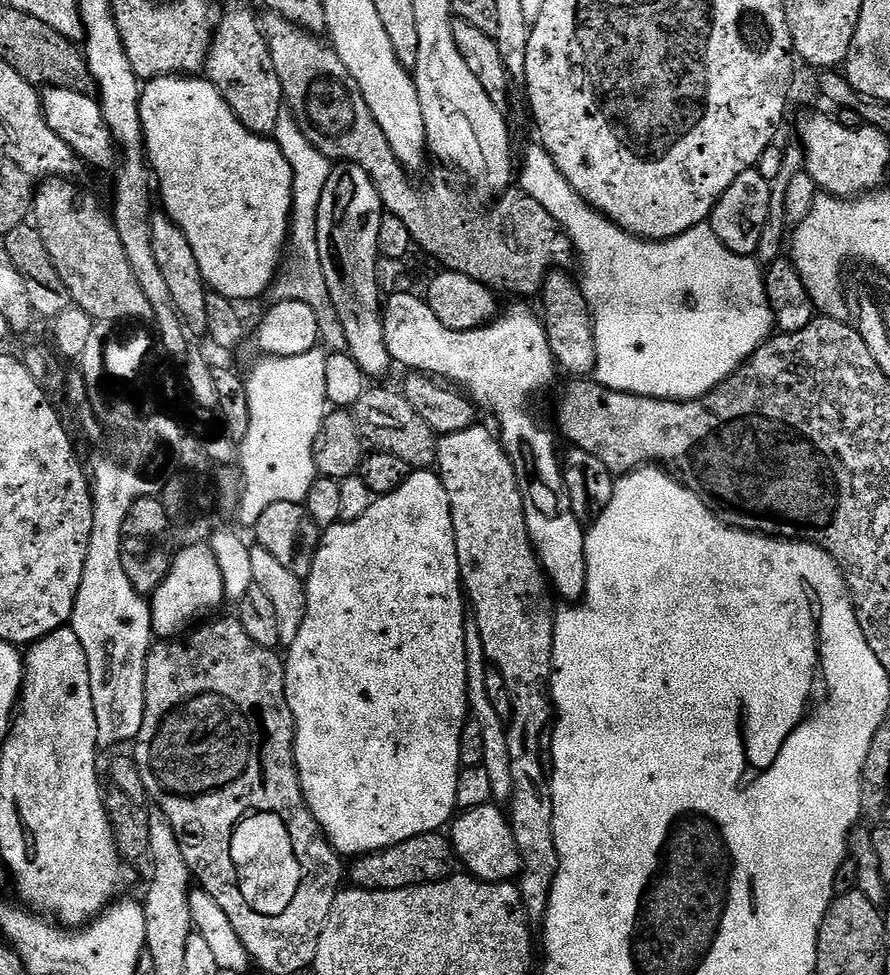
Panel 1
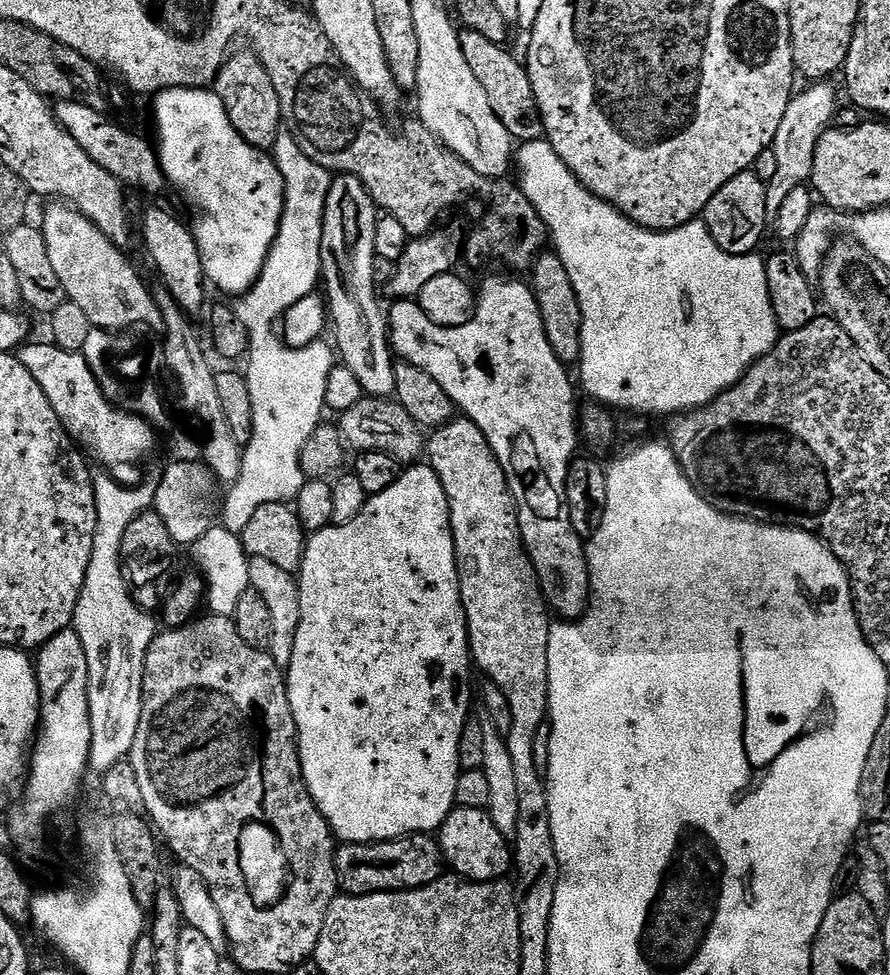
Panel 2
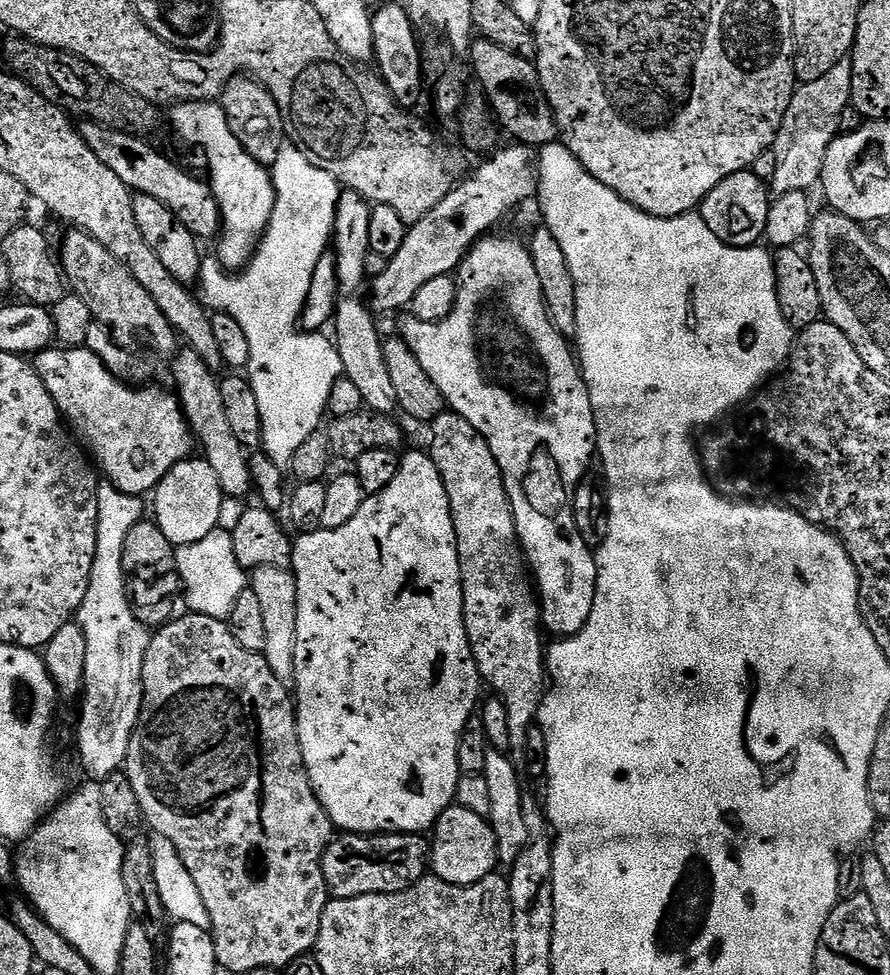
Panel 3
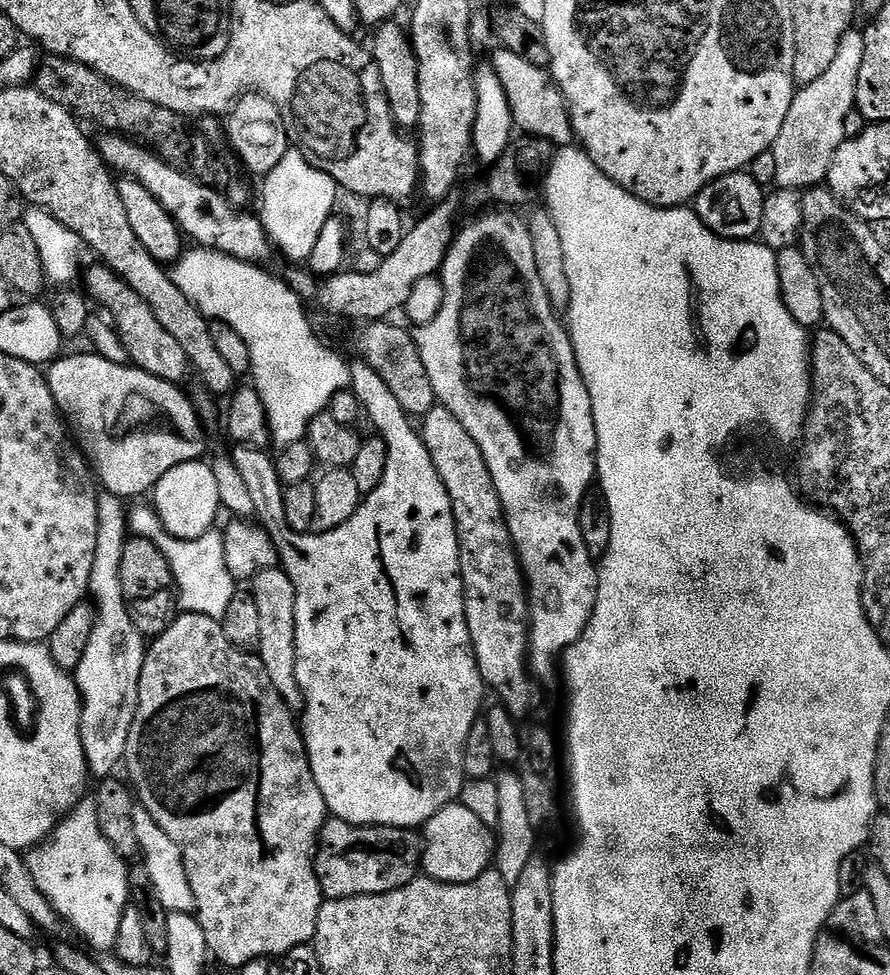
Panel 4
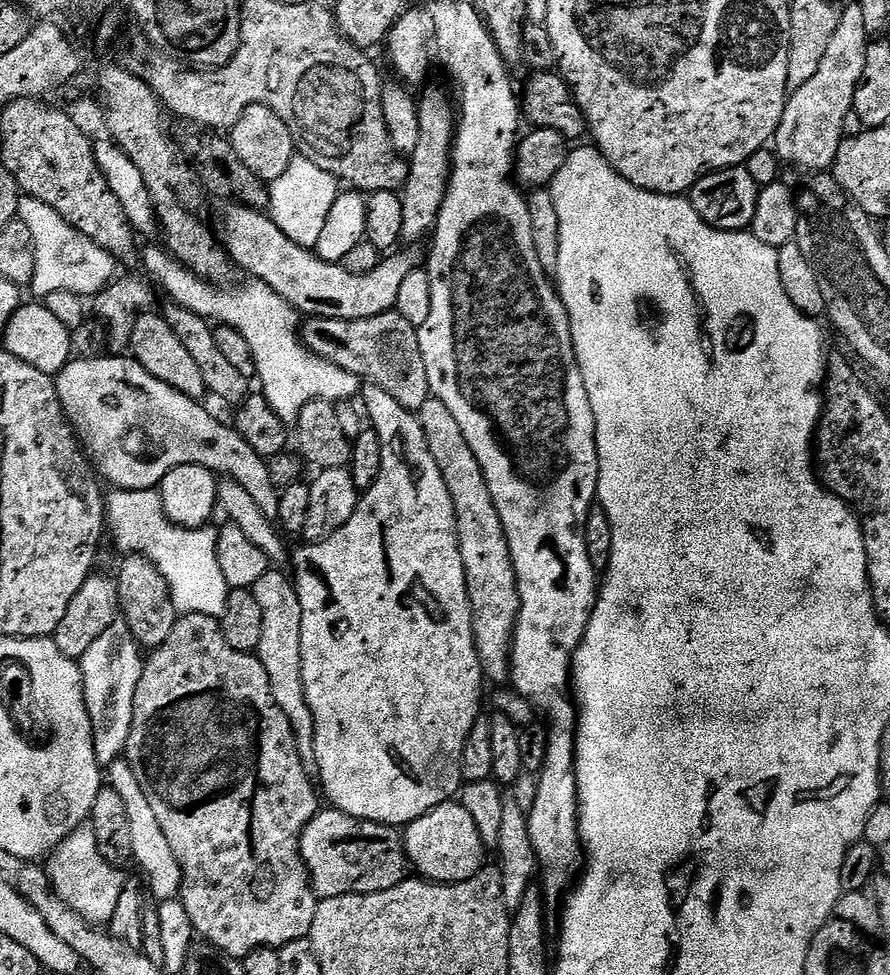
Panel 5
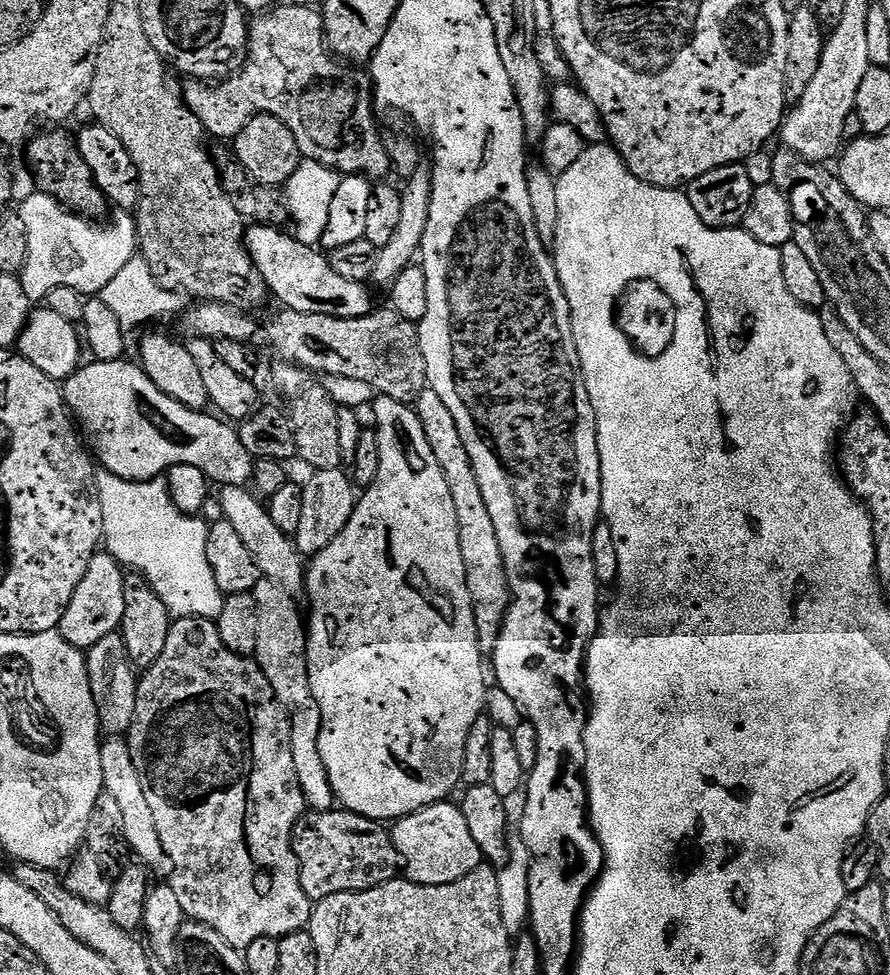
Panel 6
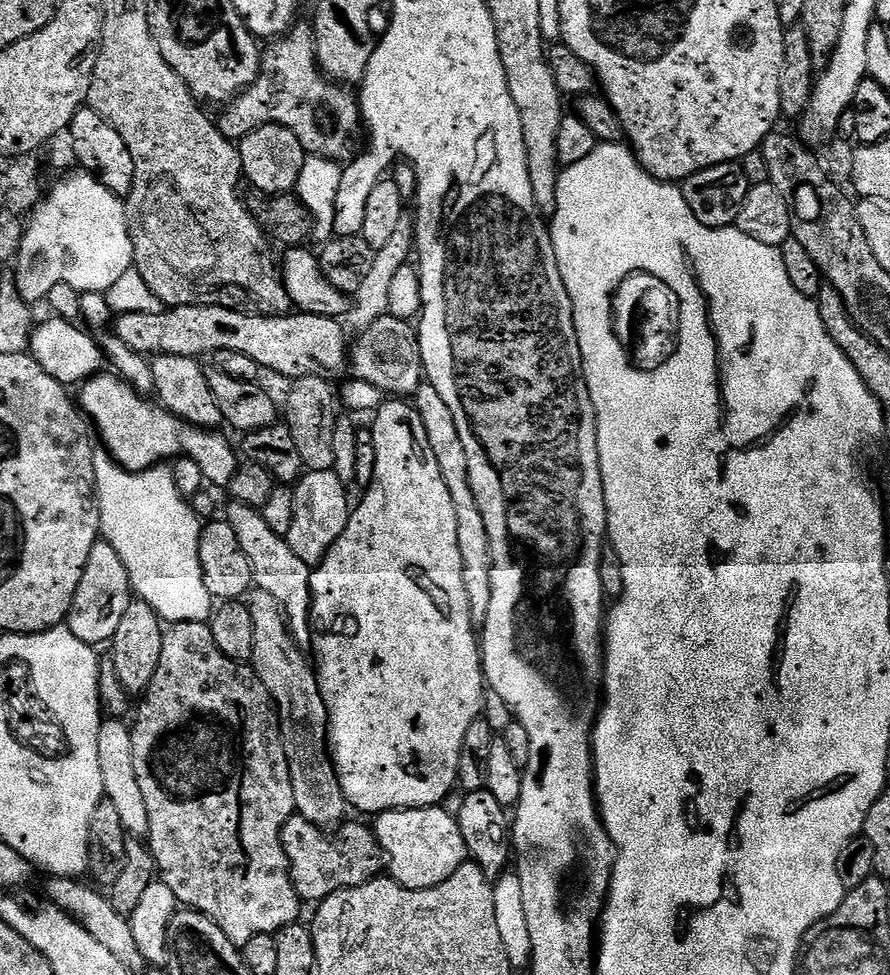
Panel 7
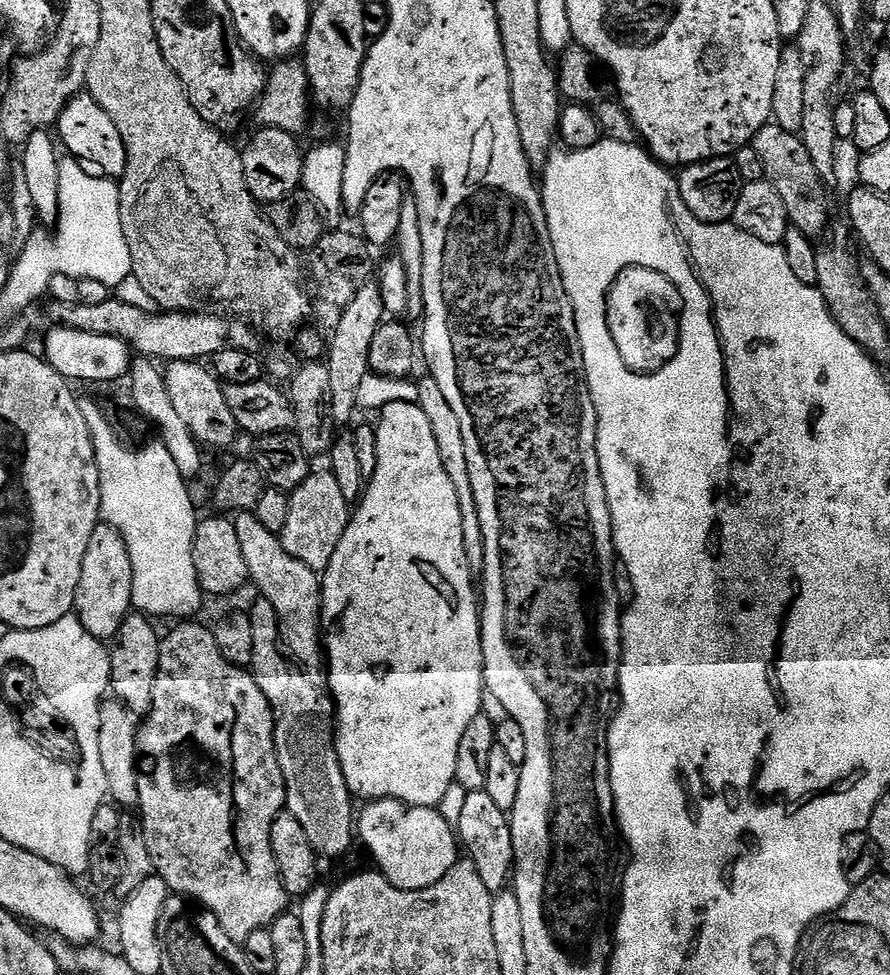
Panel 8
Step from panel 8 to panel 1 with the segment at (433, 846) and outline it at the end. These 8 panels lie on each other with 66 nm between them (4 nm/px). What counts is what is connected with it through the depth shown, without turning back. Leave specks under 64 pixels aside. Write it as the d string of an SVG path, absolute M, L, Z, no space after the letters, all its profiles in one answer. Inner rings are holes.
M495 803L483 804L477 808L469 808L461 811L459 815L451 821L450 839L452 841L452 851L455 859L465 864L467 871L475 876L478 880L489 880L491 884L503 884L512 882L520 875L520 851L514 842L512 825L509 817L499 812Z

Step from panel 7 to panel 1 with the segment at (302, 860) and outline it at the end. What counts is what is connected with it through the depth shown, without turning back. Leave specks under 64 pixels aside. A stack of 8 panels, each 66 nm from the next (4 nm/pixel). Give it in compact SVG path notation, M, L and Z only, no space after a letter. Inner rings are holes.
M427 832L410 838L383 852L373 852L370 856L356 858L347 865L346 880L354 888L377 888L378 890L402 890L412 888L415 884L433 884L447 880L453 875L454 853L452 841L440 832Z

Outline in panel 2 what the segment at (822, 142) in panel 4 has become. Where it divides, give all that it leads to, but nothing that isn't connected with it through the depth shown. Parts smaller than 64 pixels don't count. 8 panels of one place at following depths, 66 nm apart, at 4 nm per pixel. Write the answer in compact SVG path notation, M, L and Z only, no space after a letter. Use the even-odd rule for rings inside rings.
M812 82L807 85L805 92L797 91L782 118L782 126L778 126L778 134L771 147L774 158L778 158L778 171L774 173L774 178L766 182L766 210L769 221L778 218L778 206L782 206L790 190L803 188L812 179L814 150L818 150L818 138L822 138L822 134L828 131L835 121L832 119L836 116L836 92L830 85L828 82Z

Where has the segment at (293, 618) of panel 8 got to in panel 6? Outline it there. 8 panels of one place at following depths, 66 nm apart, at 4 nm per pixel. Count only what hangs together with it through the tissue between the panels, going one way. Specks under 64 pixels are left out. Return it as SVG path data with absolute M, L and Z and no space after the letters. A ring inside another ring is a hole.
M224 486L219 492L218 503L224 515L223 520L234 526L234 531L242 537L246 550L254 554L254 562L258 562L261 577L270 582L278 582L282 590L286 590L291 596L299 597L305 591L306 560L296 551L293 537L282 534L282 530L278 530L275 522L270 522L265 501L247 487Z

